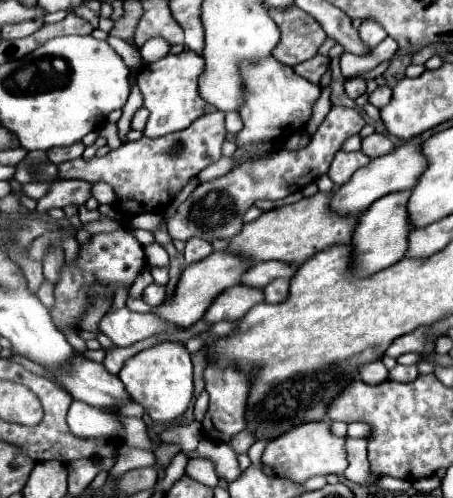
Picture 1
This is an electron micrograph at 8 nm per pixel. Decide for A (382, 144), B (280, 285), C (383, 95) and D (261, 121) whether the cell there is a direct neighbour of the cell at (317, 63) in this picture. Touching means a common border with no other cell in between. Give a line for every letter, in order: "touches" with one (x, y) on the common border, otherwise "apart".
A: apart
B: apart
C: apart
D: touches (304, 77)

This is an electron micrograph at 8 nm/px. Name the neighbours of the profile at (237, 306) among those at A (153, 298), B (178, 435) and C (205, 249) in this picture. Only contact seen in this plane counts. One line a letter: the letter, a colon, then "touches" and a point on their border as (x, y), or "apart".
A: apart
B: apart
C: apart

